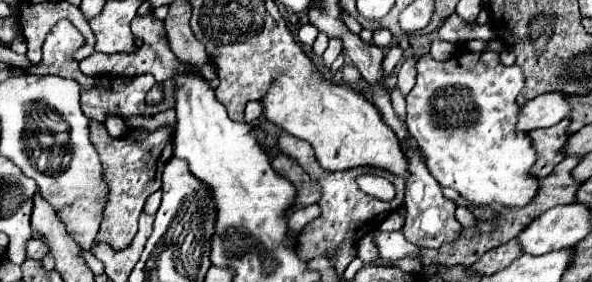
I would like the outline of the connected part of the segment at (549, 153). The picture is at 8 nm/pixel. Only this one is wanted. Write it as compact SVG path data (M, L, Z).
M563 118L559 124L551 128L539 128L531 132L533 146L537 148L537 162L533 166L533 174L537 178L545 178L547 174L551 174L551 170L567 156L563 148L569 140L569 134L567 134L569 124L571 124L571 118Z

